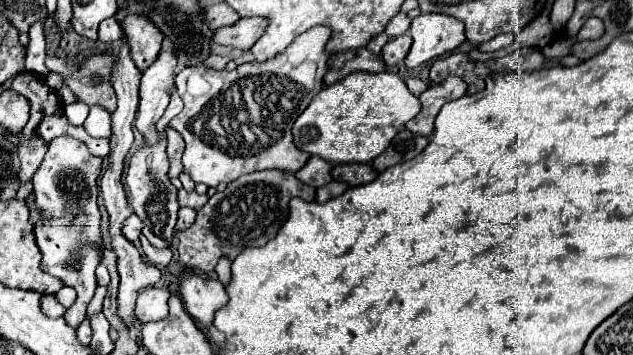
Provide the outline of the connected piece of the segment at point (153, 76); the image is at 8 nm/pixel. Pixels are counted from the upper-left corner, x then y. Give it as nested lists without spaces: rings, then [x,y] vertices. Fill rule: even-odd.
[[[162,49],[156,63],[142,73],[140,105],[134,127],[138,129],[138,133],[142,133],[148,145],[156,145],[160,141],[156,123],[168,107],[168,87],[174,87],[176,65],[178,63],[174,51]]]

